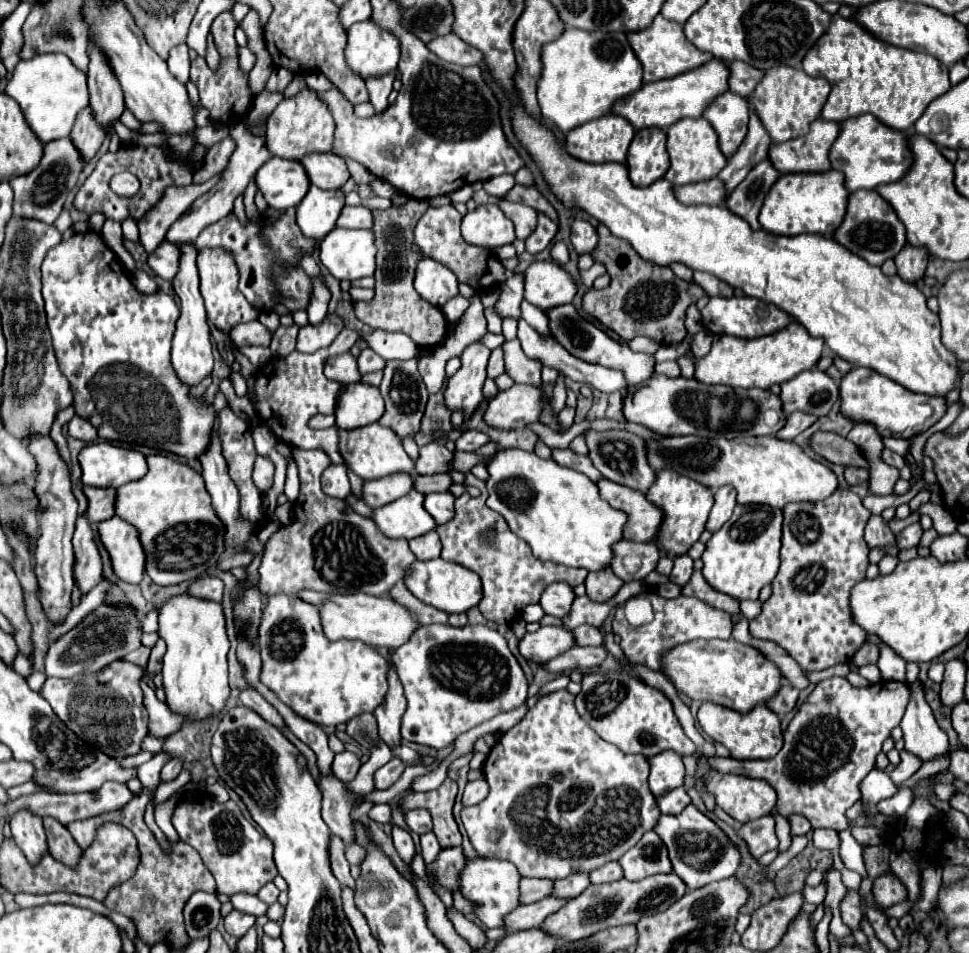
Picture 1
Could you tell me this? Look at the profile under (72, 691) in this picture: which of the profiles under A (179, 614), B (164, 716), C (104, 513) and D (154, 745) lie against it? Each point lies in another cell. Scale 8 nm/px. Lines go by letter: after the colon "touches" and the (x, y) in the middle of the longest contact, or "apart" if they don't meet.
A: apart
B: touches (144, 705)
C: apart
D: touches (142, 739)

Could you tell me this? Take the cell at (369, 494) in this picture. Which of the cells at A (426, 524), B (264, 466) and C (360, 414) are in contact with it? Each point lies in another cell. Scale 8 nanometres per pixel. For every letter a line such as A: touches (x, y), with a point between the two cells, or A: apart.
A: touches (394, 499)
B: apart
C: apart

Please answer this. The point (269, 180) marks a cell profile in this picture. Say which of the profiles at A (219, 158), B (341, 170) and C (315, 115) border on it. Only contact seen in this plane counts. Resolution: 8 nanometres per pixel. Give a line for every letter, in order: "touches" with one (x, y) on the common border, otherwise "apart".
A: apart
B: touches (305, 172)
C: touches (285, 158)

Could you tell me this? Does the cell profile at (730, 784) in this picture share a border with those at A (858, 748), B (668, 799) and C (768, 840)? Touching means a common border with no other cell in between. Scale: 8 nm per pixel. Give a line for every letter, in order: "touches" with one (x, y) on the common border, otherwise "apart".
A: touches (750, 777)
B: apart
C: touches (754, 819)

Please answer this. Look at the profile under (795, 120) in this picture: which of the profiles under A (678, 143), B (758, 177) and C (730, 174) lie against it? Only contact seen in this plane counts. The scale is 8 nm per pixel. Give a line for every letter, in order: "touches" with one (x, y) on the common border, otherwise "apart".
A: apart
B: apart
C: touches (762, 124)

